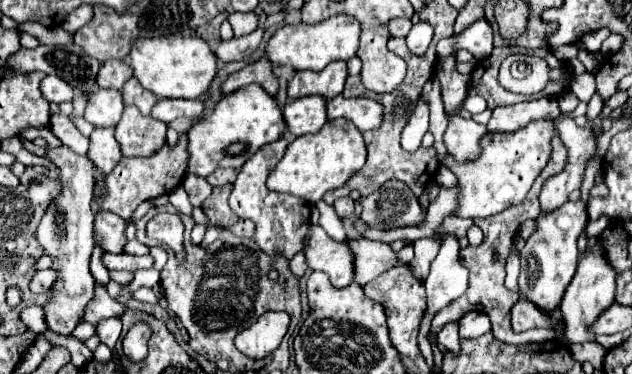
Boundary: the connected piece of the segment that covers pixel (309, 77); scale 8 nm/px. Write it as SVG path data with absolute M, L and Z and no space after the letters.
M332 61L332 65L322 71L296 71L296 75L288 81L288 99L320 95L324 99L332 99L342 93L348 77L348 69L344 61Z

